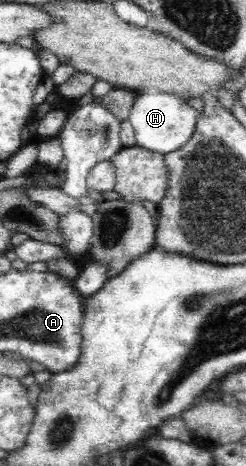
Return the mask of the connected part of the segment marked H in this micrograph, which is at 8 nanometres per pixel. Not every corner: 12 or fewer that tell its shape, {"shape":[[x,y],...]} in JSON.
{"shape":[[165,91],[137,94],[128,120],[136,145],[179,150],[198,112]]}

